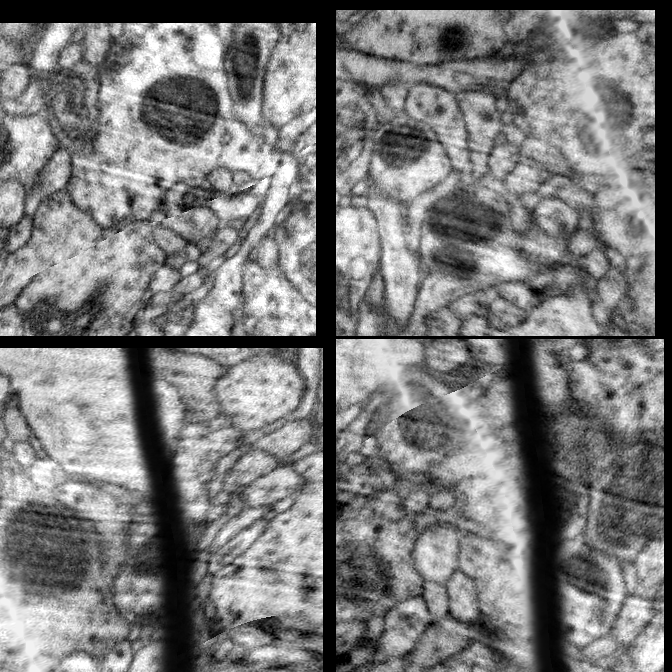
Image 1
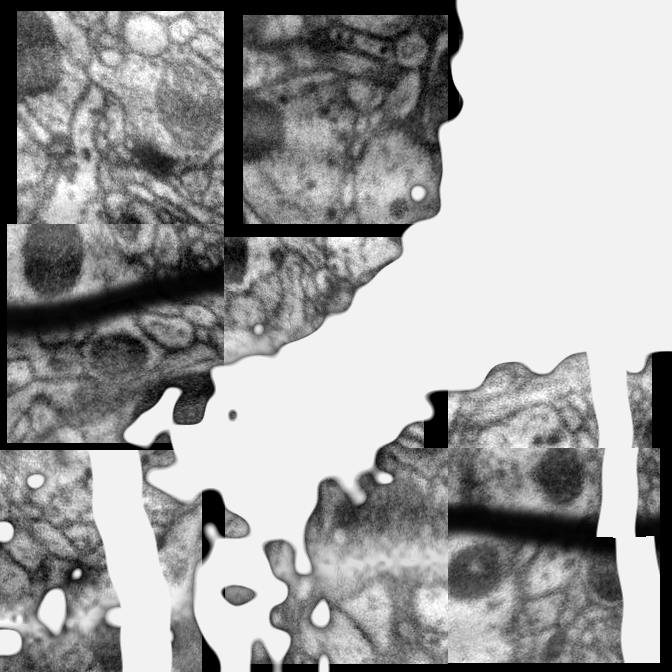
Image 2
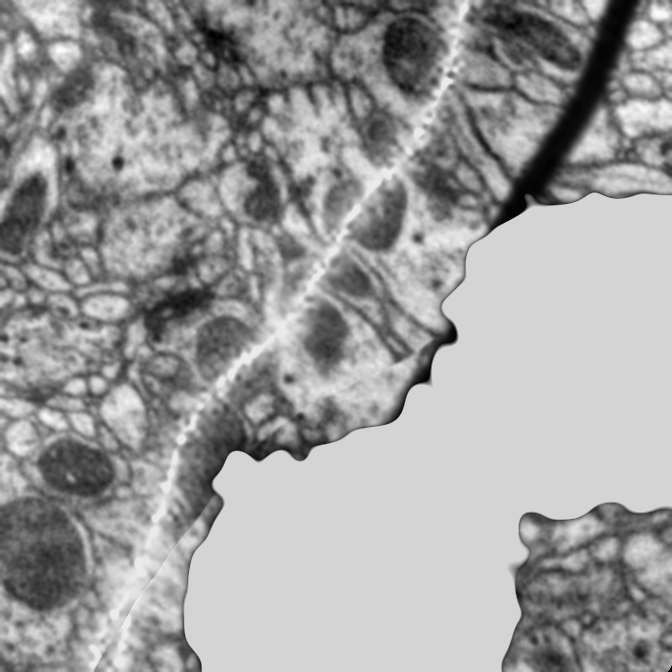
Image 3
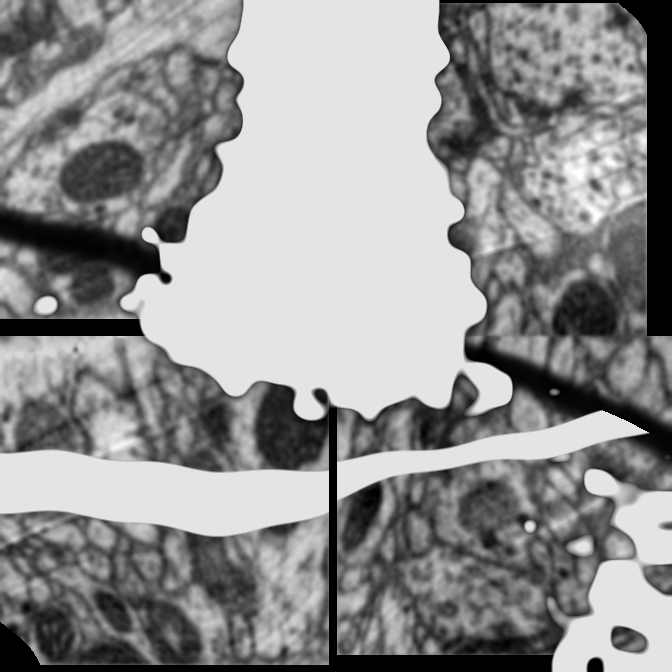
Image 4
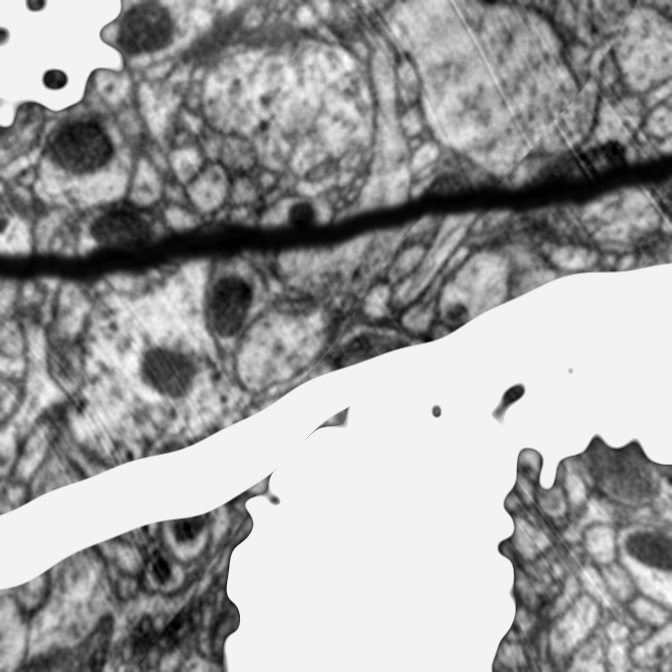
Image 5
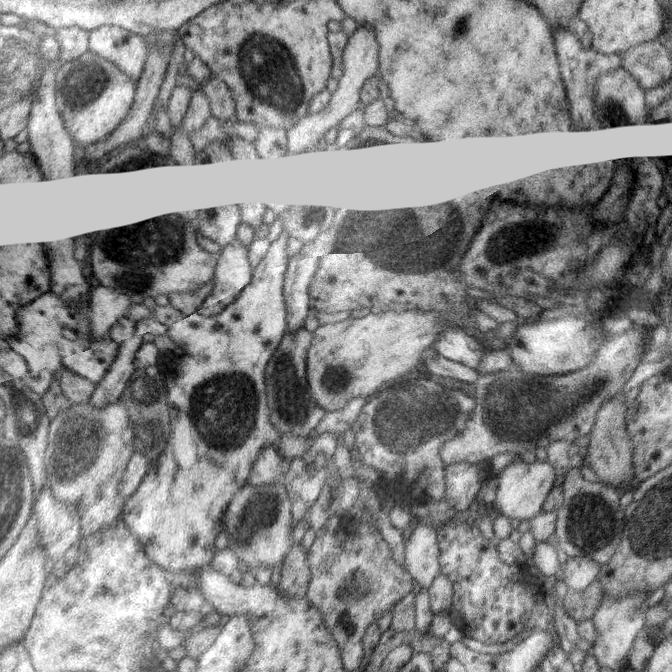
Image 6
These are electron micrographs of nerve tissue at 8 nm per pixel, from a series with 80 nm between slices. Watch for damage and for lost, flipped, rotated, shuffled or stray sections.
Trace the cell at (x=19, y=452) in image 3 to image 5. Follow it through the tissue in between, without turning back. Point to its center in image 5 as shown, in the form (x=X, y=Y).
(x=599, y=544)

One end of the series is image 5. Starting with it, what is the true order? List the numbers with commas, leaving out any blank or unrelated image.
5, 2, 1, 4, 6, 3

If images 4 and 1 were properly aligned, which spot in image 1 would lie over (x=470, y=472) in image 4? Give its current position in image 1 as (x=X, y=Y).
(x=362, y=537)

